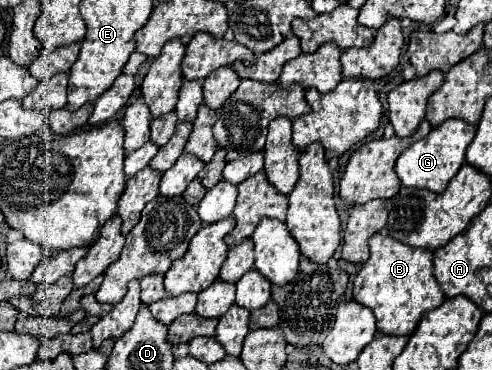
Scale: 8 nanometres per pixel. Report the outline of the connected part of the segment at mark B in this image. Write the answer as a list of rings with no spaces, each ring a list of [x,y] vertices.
[[[380,232],[370,236],[370,258],[362,264],[354,280],[354,300],[368,306],[376,316],[376,326],[384,334],[410,336],[424,312],[438,308],[446,296],[432,274],[432,252],[408,248]]]

